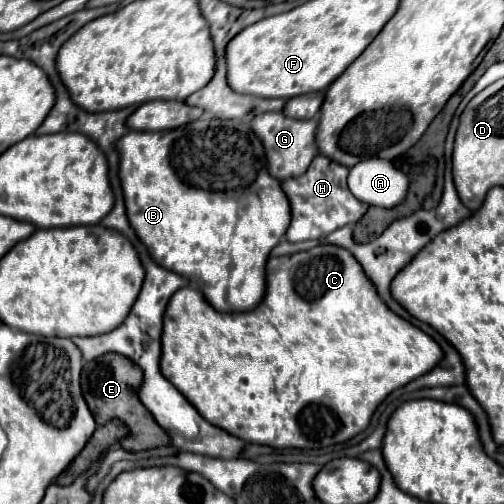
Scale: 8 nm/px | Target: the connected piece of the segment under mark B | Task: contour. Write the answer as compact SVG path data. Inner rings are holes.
M198 119L194 123L182 125L174 131L154 131L154 133L144 133L144 131L130 131L128 135L124 135L118 143L118 153L120 153L120 181L122 181L122 189L124 189L124 201L126 201L126 211L128 215L132 213L132 227L136 231L136 235L140 237L140 241L148 247L152 259L174 271L178 275L184 275L186 279L192 279L194 285L200 287L200 291L206 295L208 303L224 313L230 311L250 311L254 309L266 293L266 261L270 251L278 245L278 241L282 239L282 235L286 233L288 225L290 225L290 203L286 193L280 187L280 181L274 179L272 175L268 175L266 169L266 157L264 157L264 147L260 143L260 139L252 133L248 123L242 121L220 121L220 119Z

